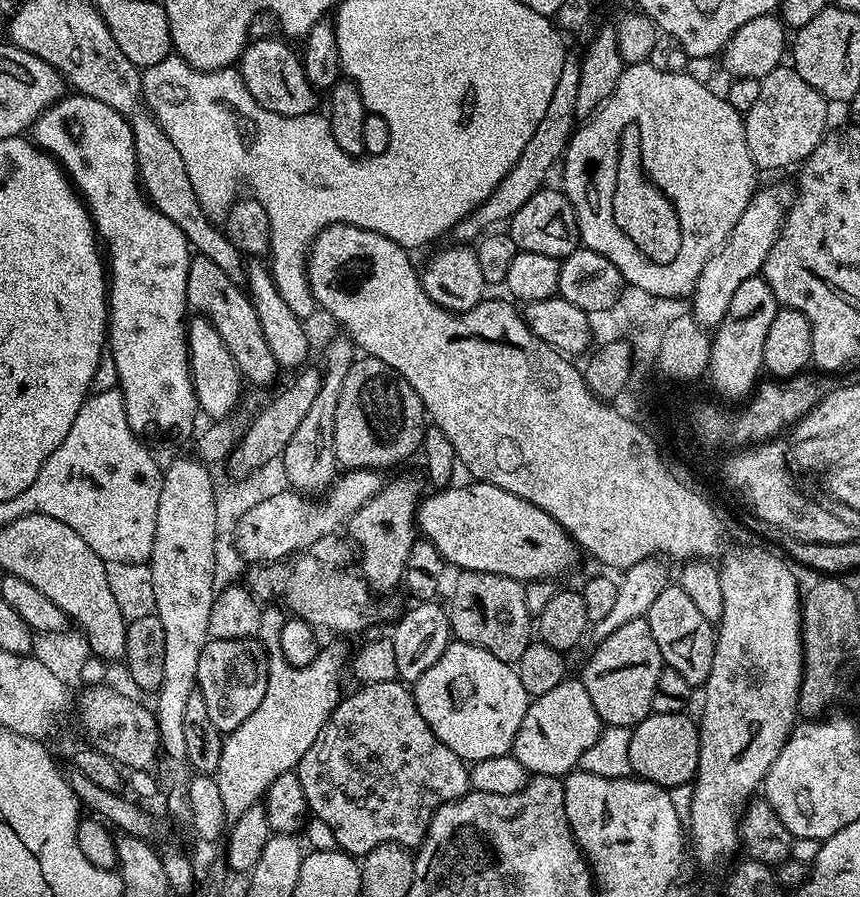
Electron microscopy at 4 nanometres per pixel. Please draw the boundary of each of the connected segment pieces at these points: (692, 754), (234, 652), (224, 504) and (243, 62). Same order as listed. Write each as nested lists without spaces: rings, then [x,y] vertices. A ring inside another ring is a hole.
[[[652,712],[632,728],[630,766],[641,780],[670,789],[695,777],[700,757],[700,730],[695,719],[684,712]]]
[[[256,638],[246,640],[214,640],[209,639],[202,650],[202,658],[198,658],[198,674],[196,687],[206,698],[206,710],[210,714],[210,722],[221,734],[232,732],[257,709],[266,692],[267,682],[267,654],[263,645]]]
[[[281,456],[270,458],[265,465],[260,466],[257,473],[243,477],[239,480],[217,483],[215,494],[215,570],[216,582],[220,586],[233,585],[240,574],[247,571],[247,561],[240,556],[237,550],[233,532],[237,528],[238,518],[258,502],[269,501],[275,495],[284,494],[291,489],[291,484],[286,474],[286,467]]]
[[[253,39],[241,53],[238,61],[238,71],[246,90],[268,112],[282,114],[283,116],[305,116],[316,112],[317,89],[306,78],[306,70],[300,64],[300,57],[294,51],[291,52],[285,41],[280,40],[256,40]]]

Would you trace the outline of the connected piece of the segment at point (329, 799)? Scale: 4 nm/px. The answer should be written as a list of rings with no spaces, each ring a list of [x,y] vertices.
[[[394,679],[364,684],[356,689],[353,696],[345,695],[329,713],[313,745],[294,769],[302,782],[308,811],[334,830],[337,849],[353,858],[362,858],[379,844],[386,843],[415,850],[424,840],[428,817],[442,805],[470,791],[469,765],[430,730],[407,683]]]

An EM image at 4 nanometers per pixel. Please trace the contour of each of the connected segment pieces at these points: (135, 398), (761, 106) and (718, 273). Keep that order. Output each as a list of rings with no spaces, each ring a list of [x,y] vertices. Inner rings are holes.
[[[68,94],[36,119],[35,132],[35,144],[58,161],[87,204],[97,233],[109,232],[112,235],[108,252],[106,248],[106,256],[110,261],[110,315],[106,344],[110,349],[110,360],[112,356],[116,363],[116,376],[120,379],[118,389],[124,398],[126,418],[133,434],[148,442],[191,437],[197,431],[198,405],[188,369],[188,334],[184,312],[189,311],[186,278],[193,253],[186,234],[182,234],[182,230],[178,230],[178,226],[174,226],[166,214],[152,207],[142,195],[132,127],[122,114],[106,106],[106,102],[98,102],[89,96]]]
[[[781,66],[770,70],[770,74],[766,74],[760,81],[758,99],[754,102],[754,106],[750,106],[750,110],[743,113],[746,146],[757,169],[788,168],[791,164],[803,165],[808,155],[819,146],[826,135],[826,129],[829,127],[828,108],[830,108],[829,101],[825,100],[822,94],[818,94],[818,90],[814,90],[814,86],[810,86],[810,82],[806,82],[806,78],[802,78],[802,74],[798,74],[795,68]]]
[[[772,184],[769,188],[757,187],[750,198],[746,210],[742,210],[742,218],[734,225],[734,230],[726,238],[726,242],[702,266],[702,274],[698,274],[698,282],[694,286],[690,297],[690,315],[706,330],[715,329],[722,322],[730,298],[746,282],[746,278],[761,275],[766,258],[780,237],[780,230],[784,227],[784,217],[788,215],[789,207],[794,199],[793,189],[783,188],[780,184]]]

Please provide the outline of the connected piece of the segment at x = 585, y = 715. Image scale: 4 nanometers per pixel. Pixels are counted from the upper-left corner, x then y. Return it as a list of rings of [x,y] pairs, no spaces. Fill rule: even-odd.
[[[565,678],[549,693],[535,697],[529,703],[526,718],[522,718],[522,726],[512,743],[511,755],[522,762],[529,773],[563,778],[577,767],[582,754],[597,740],[601,727],[585,684],[580,678]]]

